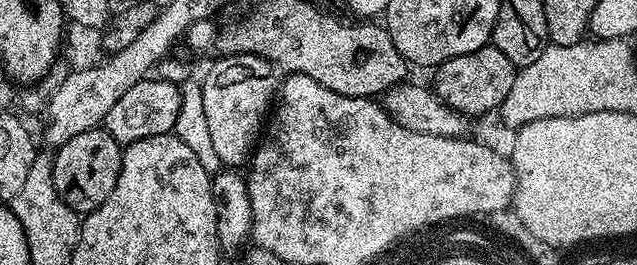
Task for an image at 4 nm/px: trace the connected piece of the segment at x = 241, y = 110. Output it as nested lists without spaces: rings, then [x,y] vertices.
[[[223,55],[202,80],[203,109],[211,141],[221,163],[231,169],[244,166],[251,158],[279,89],[272,64],[258,55]]]

